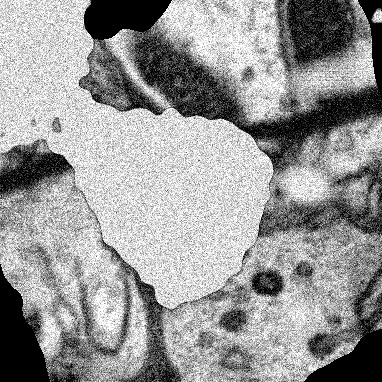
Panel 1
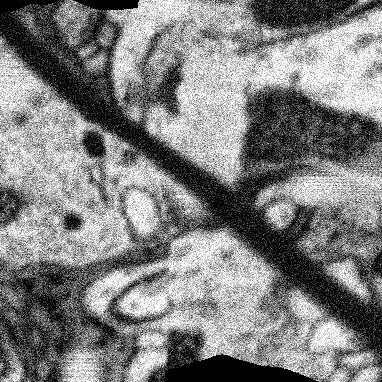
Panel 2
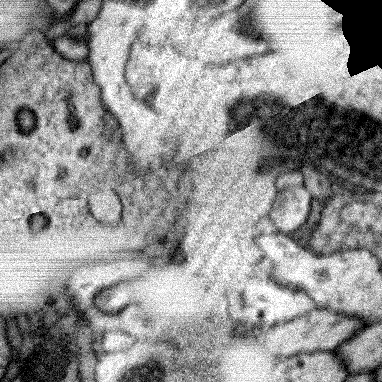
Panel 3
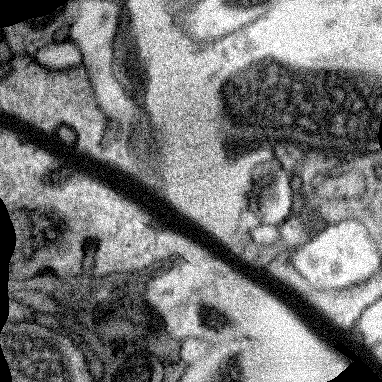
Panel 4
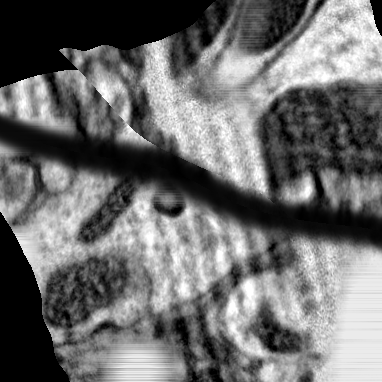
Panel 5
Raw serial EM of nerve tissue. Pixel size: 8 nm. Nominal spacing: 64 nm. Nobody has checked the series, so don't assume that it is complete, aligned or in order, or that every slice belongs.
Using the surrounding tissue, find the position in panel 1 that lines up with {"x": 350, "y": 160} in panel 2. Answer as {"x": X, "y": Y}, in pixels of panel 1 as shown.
{"x": 152, "y": 76}

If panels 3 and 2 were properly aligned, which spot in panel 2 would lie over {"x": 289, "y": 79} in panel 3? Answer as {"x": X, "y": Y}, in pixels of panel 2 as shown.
{"x": 313, "y": 65}

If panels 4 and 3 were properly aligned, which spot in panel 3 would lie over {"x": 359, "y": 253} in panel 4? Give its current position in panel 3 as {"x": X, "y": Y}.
{"x": 368, "y": 280}

